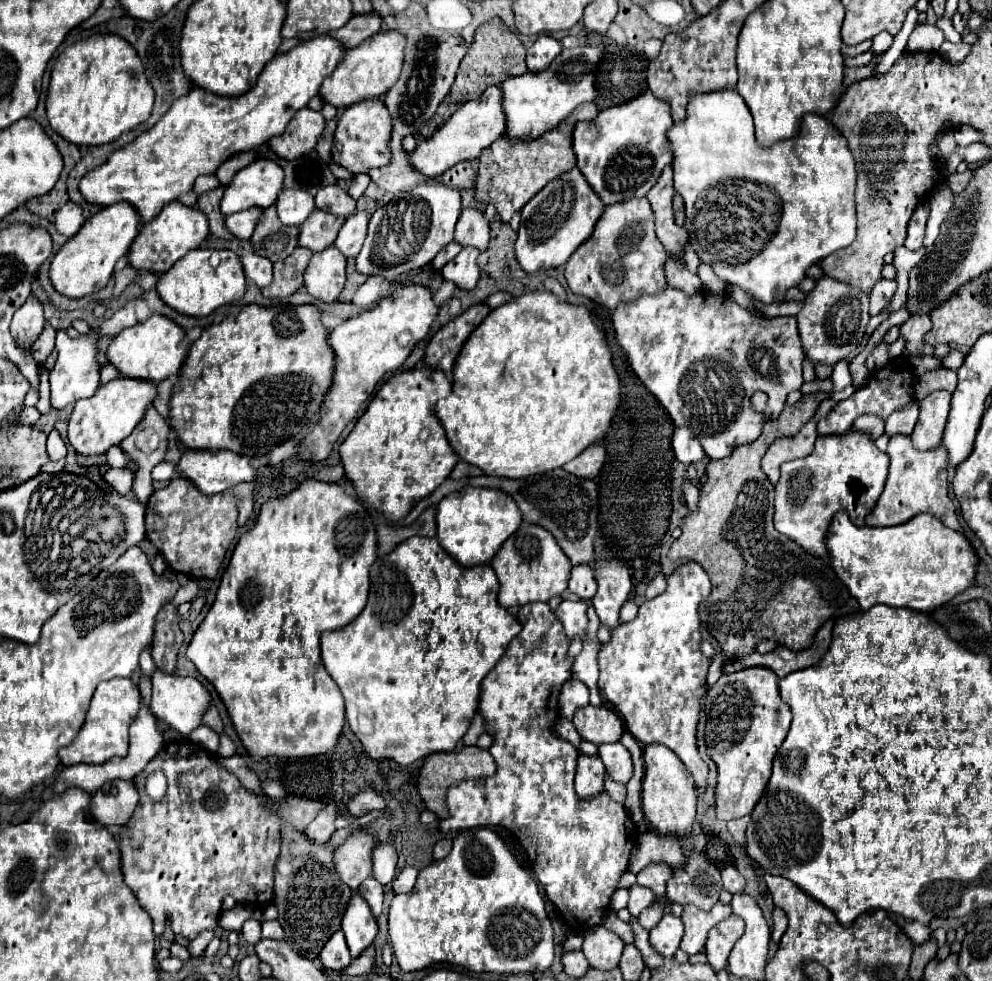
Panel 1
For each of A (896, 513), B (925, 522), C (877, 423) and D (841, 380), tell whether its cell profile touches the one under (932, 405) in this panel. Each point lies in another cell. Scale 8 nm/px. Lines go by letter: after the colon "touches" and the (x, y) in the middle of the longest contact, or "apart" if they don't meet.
A: touches (920, 448)
B: apart
C: apart
D: apart

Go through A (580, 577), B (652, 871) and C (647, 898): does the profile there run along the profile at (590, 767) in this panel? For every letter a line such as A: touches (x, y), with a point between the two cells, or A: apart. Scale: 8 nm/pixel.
A: apart
B: apart
C: apart

